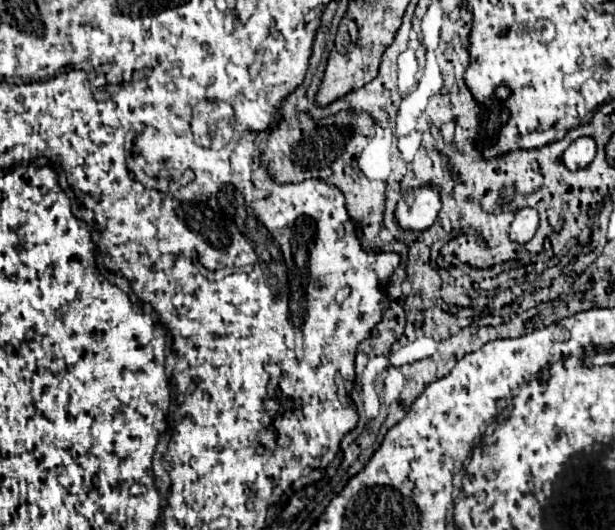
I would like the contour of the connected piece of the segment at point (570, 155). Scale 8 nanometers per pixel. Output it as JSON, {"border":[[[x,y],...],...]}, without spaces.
{"border":[[[581,137],[573,141],[563,153],[563,163],[569,171],[587,167],[595,159],[595,141],[591,137]]]}

